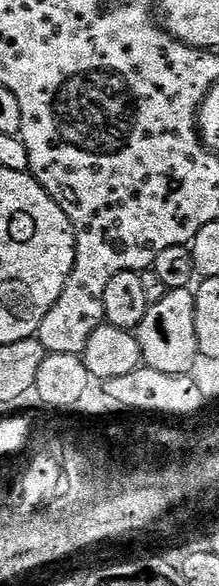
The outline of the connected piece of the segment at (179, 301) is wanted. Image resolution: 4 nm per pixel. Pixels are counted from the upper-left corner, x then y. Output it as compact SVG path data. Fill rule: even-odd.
M172 288L160 298L160 302L150 305L148 314L144 314L144 322L136 330L143 365L152 370L160 370L160 374L190 374L195 370L194 363L200 360L198 343L196 342L196 302L194 292L190 288Z

